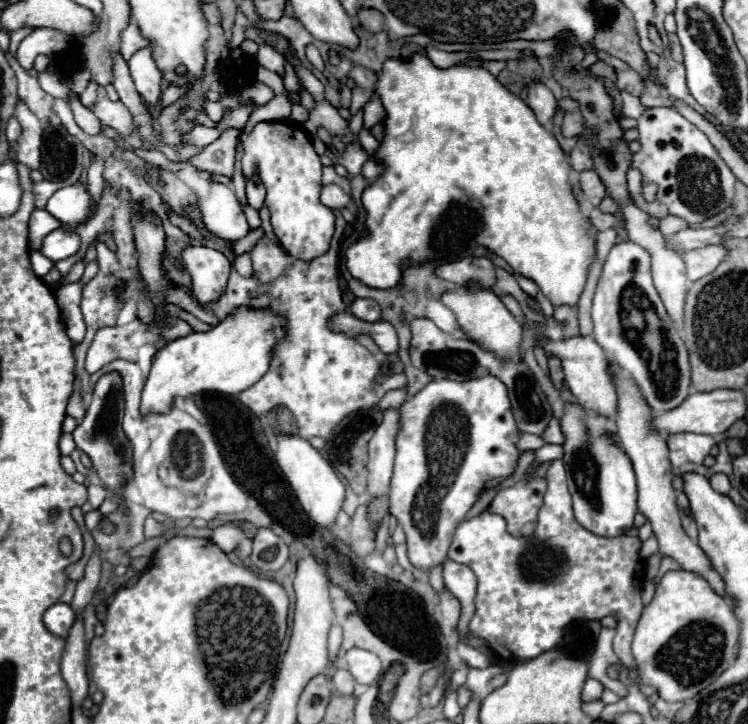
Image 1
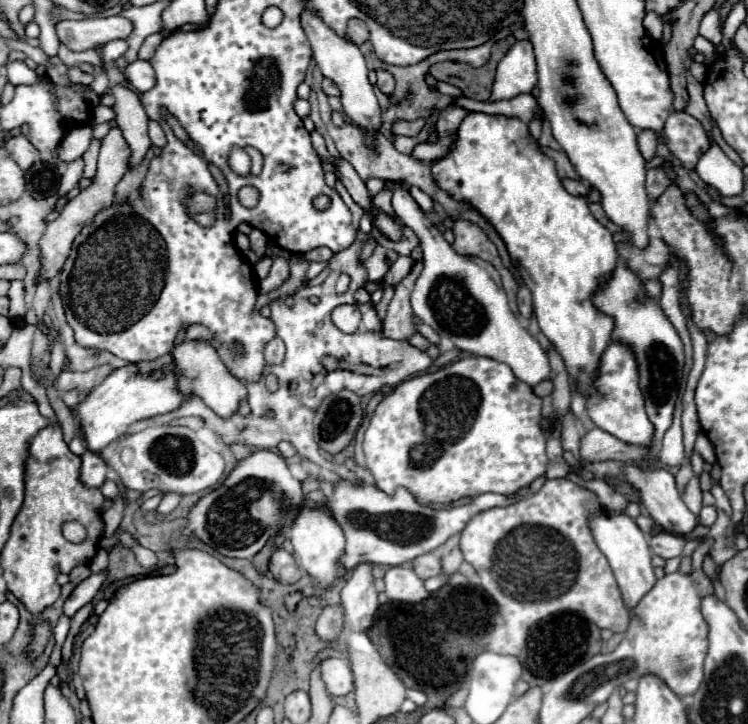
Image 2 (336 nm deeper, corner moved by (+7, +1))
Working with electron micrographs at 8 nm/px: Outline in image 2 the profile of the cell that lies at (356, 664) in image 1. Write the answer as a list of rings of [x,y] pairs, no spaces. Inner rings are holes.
[[[329,658],[319,664],[321,678],[331,696],[345,696],[353,690],[351,666],[343,658]]]

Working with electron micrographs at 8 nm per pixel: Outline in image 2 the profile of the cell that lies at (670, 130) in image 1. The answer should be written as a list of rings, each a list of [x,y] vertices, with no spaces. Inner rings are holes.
[[[673,112],[667,118],[663,132],[667,136],[669,152],[677,156],[685,168],[695,168],[701,154],[711,146],[711,140],[701,122],[687,112]]]

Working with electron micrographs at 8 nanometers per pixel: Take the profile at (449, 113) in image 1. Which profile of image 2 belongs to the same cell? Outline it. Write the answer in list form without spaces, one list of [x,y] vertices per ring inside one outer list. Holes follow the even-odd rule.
[[[471,112],[461,122],[451,154],[435,162],[433,176],[443,190],[451,192],[457,200],[471,202],[497,228],[513,260],[521,262],[521,266],[529,272],[535,304],[545,304],[535,306],[535,316],[539,320],[541,332],[561,354],[565,368],[569,370],[569,378],[577,382],[577,386],[581,386],[581,392],[585,396],[593,394],[593,378],[597,378],[601,354],[611,342],[613,332],[613,318],[601,314],[597,306],[593,306],[593,294],[601,284],[609,280],[611,272],[615,270],[617,250],[613,234],[591,216],[587,198],[571,196],[561,186],[553,160],[539,152],[537,142],[531,138],[525,122],[521,122],[519,118],[489,116],[481,112]]]

